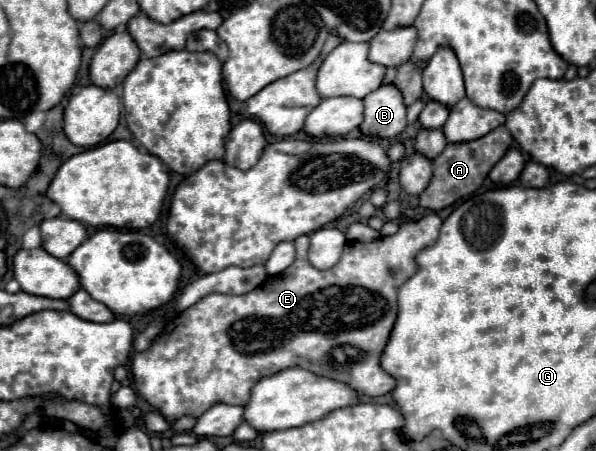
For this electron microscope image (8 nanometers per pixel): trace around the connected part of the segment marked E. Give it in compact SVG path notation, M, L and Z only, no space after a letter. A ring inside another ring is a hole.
M428 213L420 221L402 223L398 233L390 237L380 237L372 243L352 241L346 245L342 259L326 271L310 265L308 237L298 237L294 241L296 261L284 273L244 295L210 293L202 297L196 305L172 319L148 351L134 353L132 375L136 391L168 421L176 421L184 415L200 417L216 403L244 407L250 401L252 387L262 377L270 377L290 365L310 369L322 377L344 381L362 395L376 397L394 391L396 379L380 367L380 357L398 315L396 293L398 287L402 287L418 271L416 255L436 243L440 225L442 219L436 213Z

